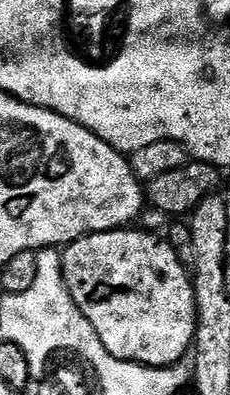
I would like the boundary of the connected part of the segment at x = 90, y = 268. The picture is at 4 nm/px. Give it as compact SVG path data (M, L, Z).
M135 229L87 234L71 243L61 254L63 284L114 358L140 362L142 366L174 366L182 363L186 354L188 357L195 341L195 283L170 242L160 235L159 239L155 234Z

